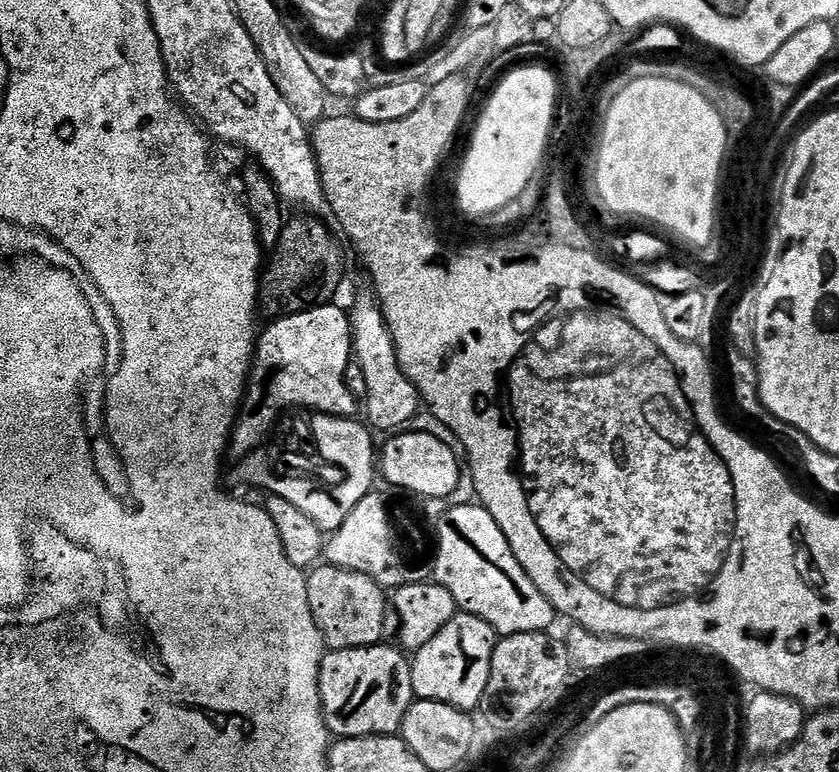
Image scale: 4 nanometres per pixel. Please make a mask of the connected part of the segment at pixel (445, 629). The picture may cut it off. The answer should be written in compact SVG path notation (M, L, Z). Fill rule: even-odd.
M458 622L444 624L425 640L428 641L416 652L416 661L410 664L411 691L419 699L436 700L465 714L471 713L480 704L486 686L489 645L475 640L471 630Z

